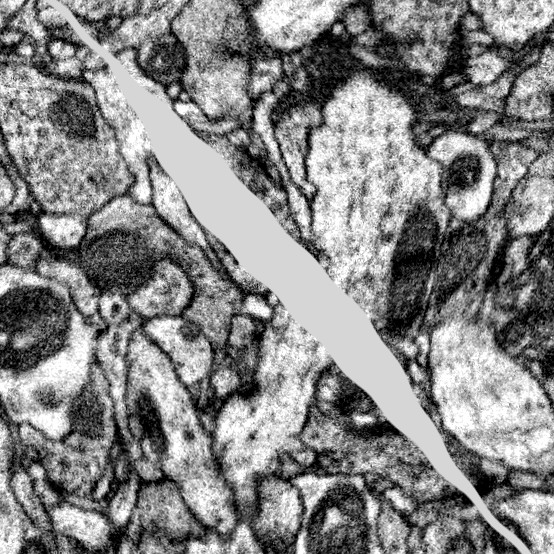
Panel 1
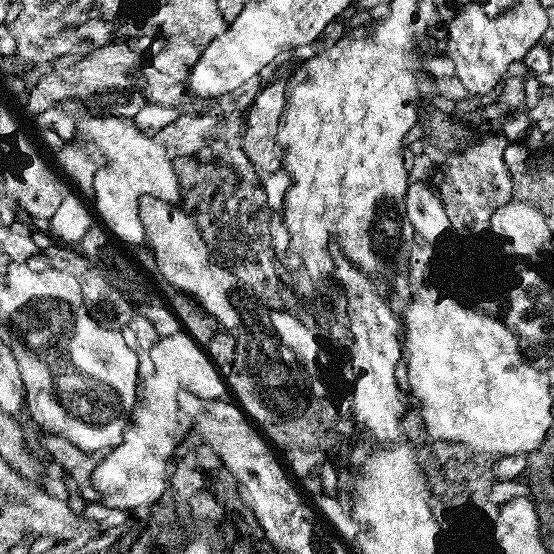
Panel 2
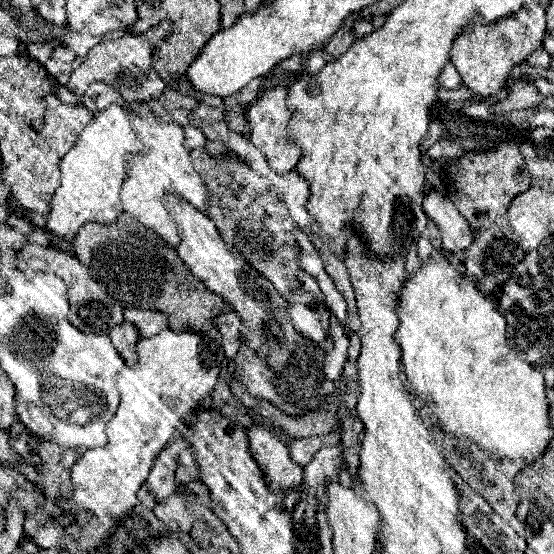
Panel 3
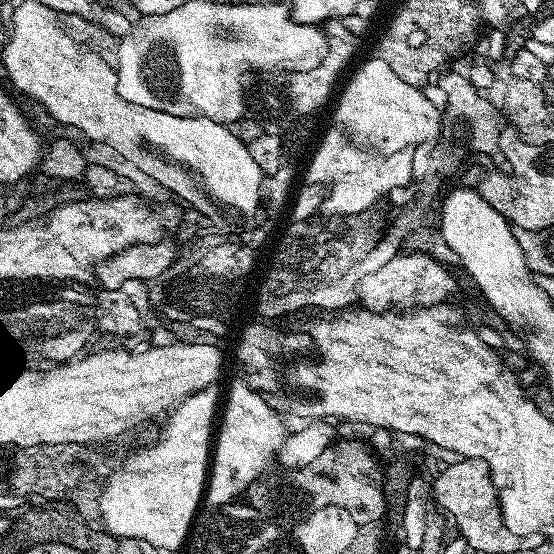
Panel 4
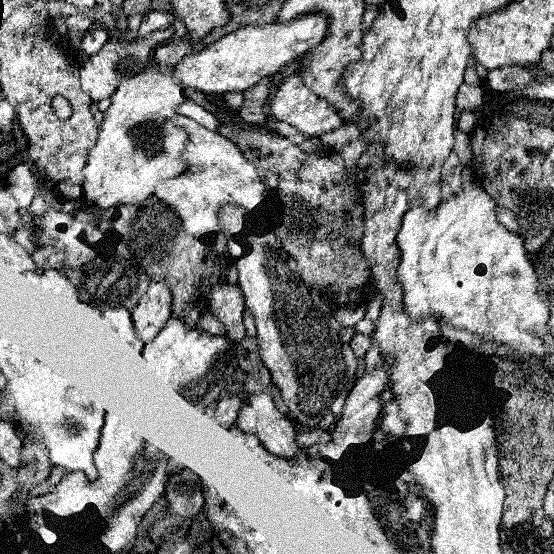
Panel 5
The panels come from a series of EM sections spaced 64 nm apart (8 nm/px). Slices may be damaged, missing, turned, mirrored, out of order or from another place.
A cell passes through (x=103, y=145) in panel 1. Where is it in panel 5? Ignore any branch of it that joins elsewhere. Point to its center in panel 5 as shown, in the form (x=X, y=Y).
(x=36, y=63)

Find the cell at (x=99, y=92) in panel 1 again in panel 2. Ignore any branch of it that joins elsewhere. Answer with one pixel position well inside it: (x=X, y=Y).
(x=135, y=171)

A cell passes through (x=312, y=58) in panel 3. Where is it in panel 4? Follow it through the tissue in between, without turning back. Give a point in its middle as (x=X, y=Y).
(x=491, y=337)

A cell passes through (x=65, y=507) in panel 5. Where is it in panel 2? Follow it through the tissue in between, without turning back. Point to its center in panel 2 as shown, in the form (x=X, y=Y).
(x=200, y=366)

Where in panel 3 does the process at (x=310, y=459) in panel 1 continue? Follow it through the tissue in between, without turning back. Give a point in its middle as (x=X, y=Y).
(x=302, y=450)

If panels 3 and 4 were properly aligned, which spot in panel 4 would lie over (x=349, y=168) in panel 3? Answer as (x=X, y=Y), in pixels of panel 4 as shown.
(x=353, y=350)

